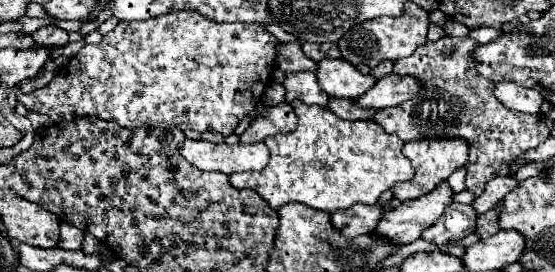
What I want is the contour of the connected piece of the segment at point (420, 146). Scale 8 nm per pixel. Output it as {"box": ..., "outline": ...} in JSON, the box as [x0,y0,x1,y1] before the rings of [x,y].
{"box":[393,138,469,202],"outline":[[[421,138],[421,140],[405,142],[403,154],[411,160],[411,164],[415,168],[415,176],[409,182],[401,182],[393,188],[393,196],[399,198],[401,202],[419,198],[419,196],[431,192],[439,182],[447,180],[459,166],[463,166],[467,162],[469,146],[467,146],[465,138]]]}

